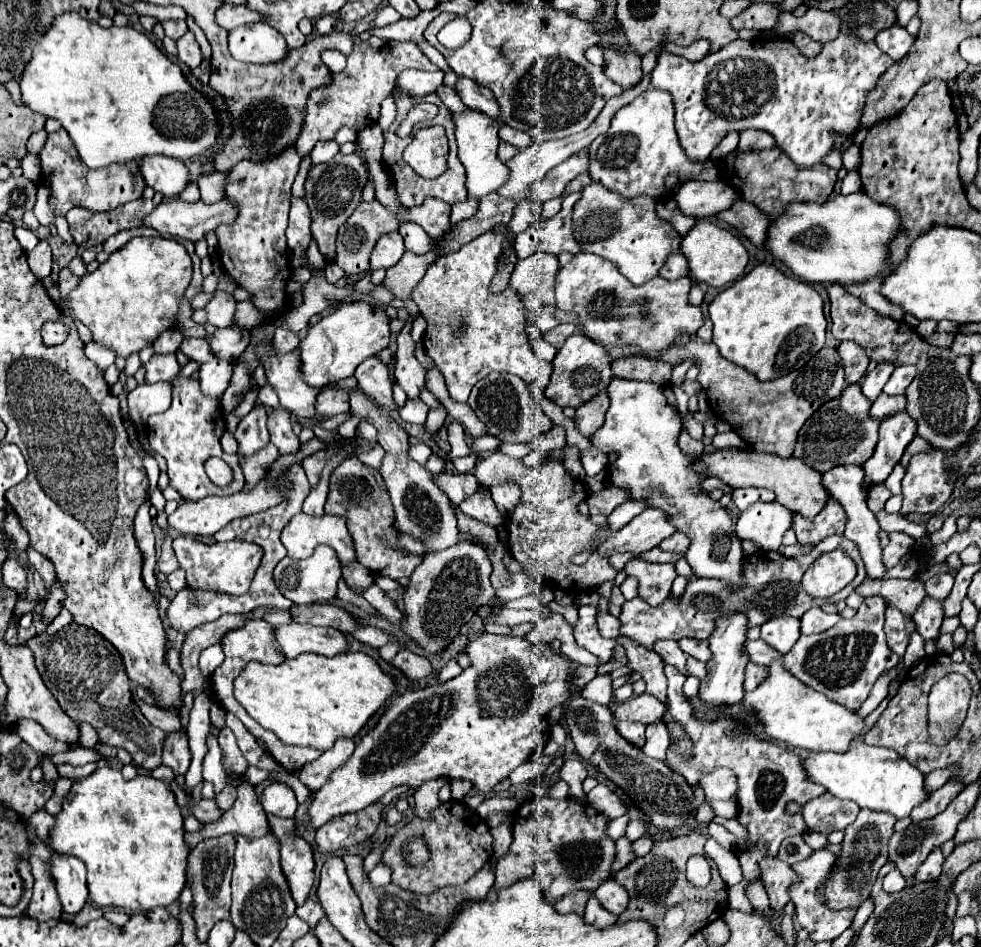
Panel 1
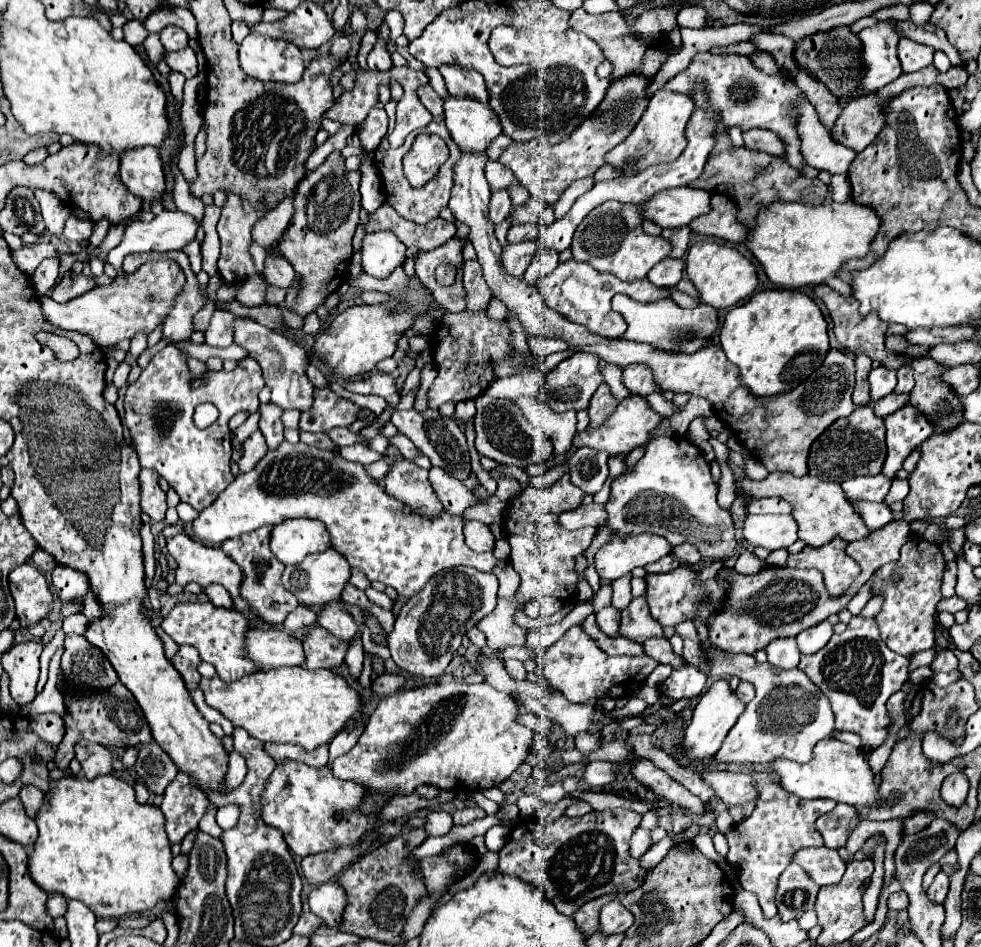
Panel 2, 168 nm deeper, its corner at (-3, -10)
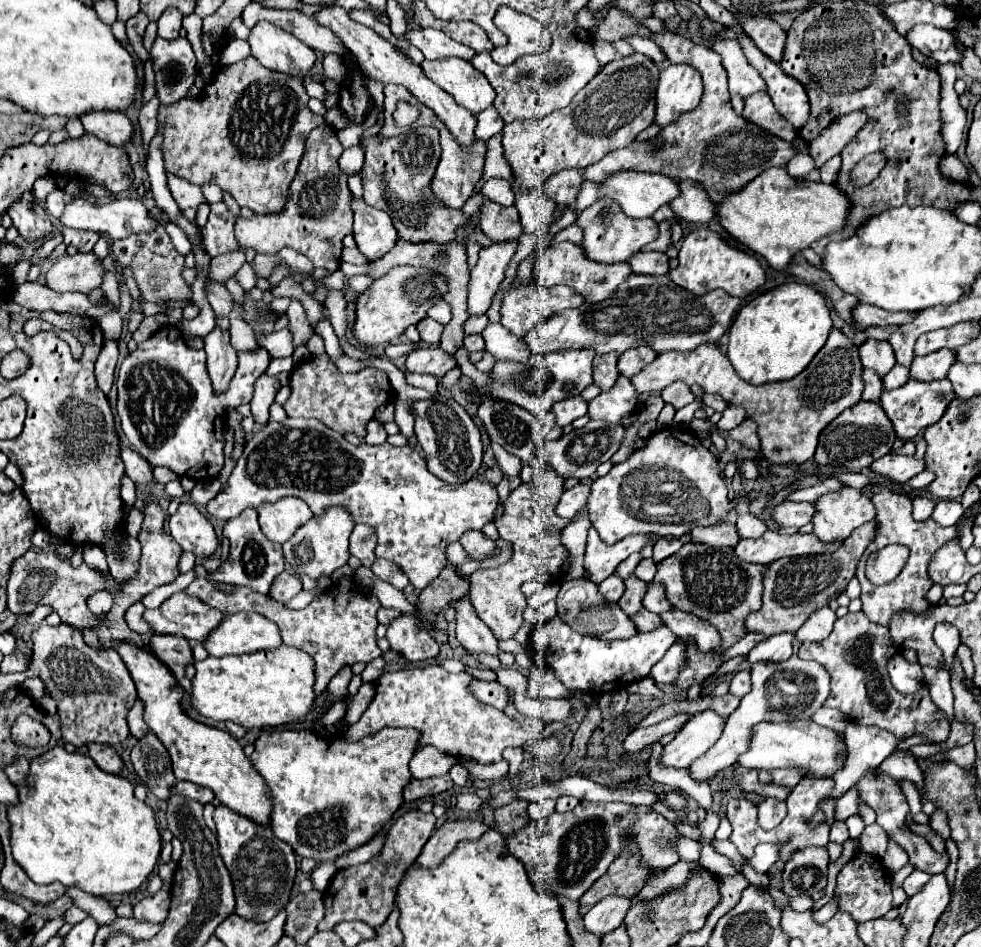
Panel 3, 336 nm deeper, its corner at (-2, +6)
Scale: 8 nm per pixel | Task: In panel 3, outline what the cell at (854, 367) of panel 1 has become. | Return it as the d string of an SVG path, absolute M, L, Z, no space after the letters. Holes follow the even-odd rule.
M864 368L862 370L862 382L864 382L862 400L874 400L874 402L878 402L880 394L882 394L882 378L874 370Z

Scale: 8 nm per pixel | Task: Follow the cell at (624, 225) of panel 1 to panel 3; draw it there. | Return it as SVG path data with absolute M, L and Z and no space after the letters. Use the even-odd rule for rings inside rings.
M600 198L592 206L580 212L576 218L576 224L584 230L584 252L590 260L604 262L604 264L614 264L614 262L628 262L630 256L642 250L642 246L650 244L658 236L658 224L654 218L640 218L632 220L614 204L614 200Z

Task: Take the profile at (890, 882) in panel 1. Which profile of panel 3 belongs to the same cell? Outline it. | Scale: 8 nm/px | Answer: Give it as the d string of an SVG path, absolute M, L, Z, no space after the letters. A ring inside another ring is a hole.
M914 870L914 872L904 880L902 888L904 888L904 892L906 892L908 896L914 896L914 894L928 882L928 878L930 878L930 874L926 874L926 872L922 872L922 870Z

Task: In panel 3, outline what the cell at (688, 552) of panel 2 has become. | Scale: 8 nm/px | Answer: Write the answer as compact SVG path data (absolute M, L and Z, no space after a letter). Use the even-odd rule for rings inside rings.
M722 522L722 524L710 526L710 528L696 526L696 528L692 528L690 538L692 538L692 542L700 542L706 546L730 546L730 548L734 548L738 542L736 526L730 522Z

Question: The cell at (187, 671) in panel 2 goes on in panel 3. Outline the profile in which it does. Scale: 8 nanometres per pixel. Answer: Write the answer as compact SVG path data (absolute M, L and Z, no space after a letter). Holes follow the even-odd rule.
M152 636L150 644L152 652L174 672L178 680L186 678L186 666L194 662L192 646L182 636Z

